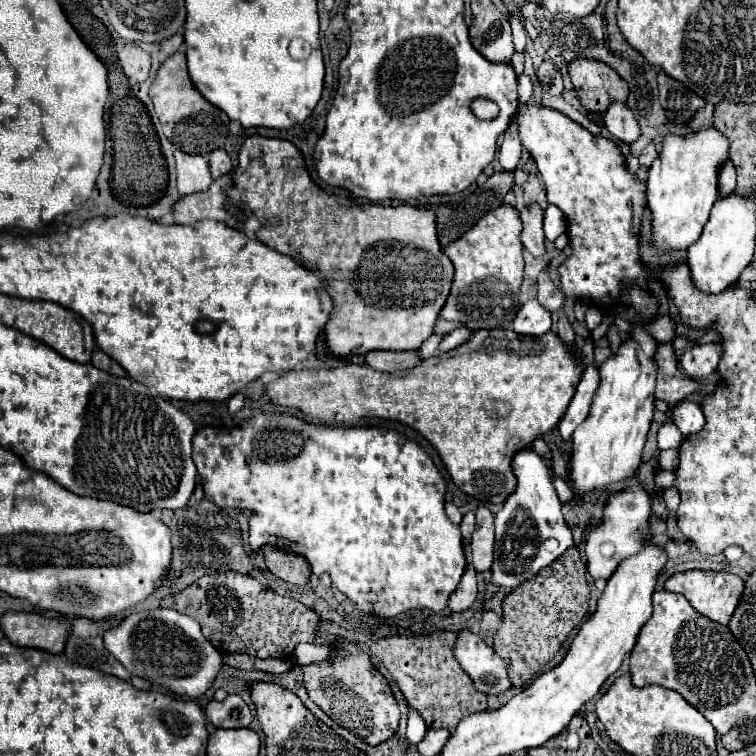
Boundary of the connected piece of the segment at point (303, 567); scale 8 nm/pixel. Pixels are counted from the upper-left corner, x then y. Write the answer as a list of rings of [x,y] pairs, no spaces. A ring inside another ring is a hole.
[[[262,547],[264,563],[272,575],[278,579],[296,585],[296,581],[310,579],[310,567],[302,555],[294,555],[292,551],[282,551],[276,547]]]

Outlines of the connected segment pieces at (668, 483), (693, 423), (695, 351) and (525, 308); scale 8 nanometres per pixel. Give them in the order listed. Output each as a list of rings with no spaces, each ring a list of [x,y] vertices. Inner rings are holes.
[[[659,470],[654,474],[654,485],[656,489],[665,490],[672,487],[676,476],[674,472]]]
[[[686,399],[682,403],[678,403],[670,411],[670,419],[680,429],[680,433],[684,437],[698,433],[704,427],[704,423],[706,423],[700,405],[698,403],[692,403],[692,401],[686,401]]]
[[[708,343],[708,345],[692,345],[686,349],[680,357],[680,367],[690,379],[700,379],[708,377],[716,371],[718,359],[720,359],[720,345],[718,343]]]
[[[534,299],[522,305],[522,309],[516,313],[514,321],[512,321],[512,329],[518,335],[544,335],[550,331],[550,313]]]

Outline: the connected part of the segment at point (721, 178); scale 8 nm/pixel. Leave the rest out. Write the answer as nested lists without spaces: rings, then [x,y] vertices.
[[[726,163],[724,169],[722,169],[720,175],[718,175],[718,189],[720,189],[720,195],[724,197],[724,195],[732,193],[734,187],[736,187],[736,169],[734,169],[732,163]]]

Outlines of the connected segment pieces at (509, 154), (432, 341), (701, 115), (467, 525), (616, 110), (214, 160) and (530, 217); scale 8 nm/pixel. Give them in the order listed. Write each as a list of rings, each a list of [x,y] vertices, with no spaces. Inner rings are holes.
[[[516,113],[514,119],[510,121],[510,127],[506,129],[502,137],[502,145],[498,153],[498,161],[502,169],[514,171],[516,165],[520,163],[520,151],[522,151],[522,145],[520,145],[520,135],[518,135],[518,113]]]
[[[434,333],[432,337],[428,337],[428,339],[422,343],[422,347],[418,349],[420,355],[422,355],[422,357],[432,357],[432,355],[436,355],[436,349],[438,349],[438,345],[442,343],[442,339],[444,339],[444,335],[438,335],[438,333]]]
[[[706,103],[702,107],[702,111],[698,111],[694,115],[694,119],[690,119],[690,123],[686,123],[686,129],[690,131],[696,131],[700,127],[710,127],[712,125],[712,111],[714,111],[714,105],[712,103]]]
[[[466,513],[460,523],[460,531],[463,537],[463,545],[471,543],[472,531],[474,531],[474,513]]]
[[[612,103],[604,113],[604,127],[610,131],[610,135],[618,141],[632,143],[638,139],[640,129],[638,121],[634,119],[634,113],[626,109],[626,103]]]
[[[216,149],[210,153],[210,171],[212,171],[214,179],[228,173],[230,169],[232,169],[232,159],[224,149]]]
[[[538,203],[526,205],[520,211],[520,221],[522,221],[522,233],[520,241],[524,249],[532,255],[544,255],[544,231],[542,231],[542,215],[544,211],[540,209]]]

